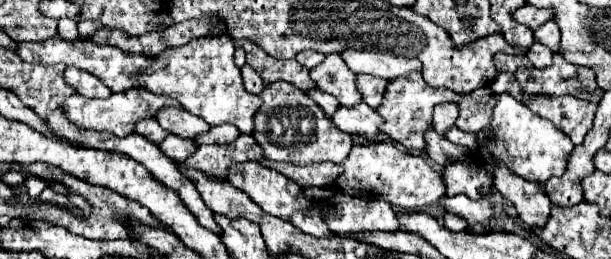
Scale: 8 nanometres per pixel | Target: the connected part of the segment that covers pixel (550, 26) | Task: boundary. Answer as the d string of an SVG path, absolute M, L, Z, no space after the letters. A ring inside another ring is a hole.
M546 21L544 25L534 29L534 41L540 41L542 45L550 47L554 53L560 47L560 29L554 21Z

